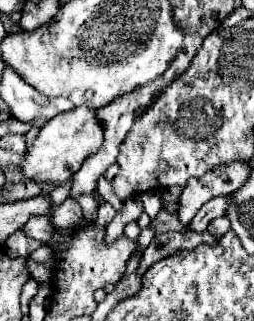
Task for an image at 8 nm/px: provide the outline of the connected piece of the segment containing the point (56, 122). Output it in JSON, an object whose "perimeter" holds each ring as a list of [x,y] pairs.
{"perimeter":[[[77,106],[69,112],[57,114],[51,118],[39,132],[35,144],[27,150],[23,160],[23,174],[35,182],[55,182],[65,184],[75,170],[79,170],[81,162],[99,150],[103,144],[103,122],[97,118],[97,108],[93,106]]]}

